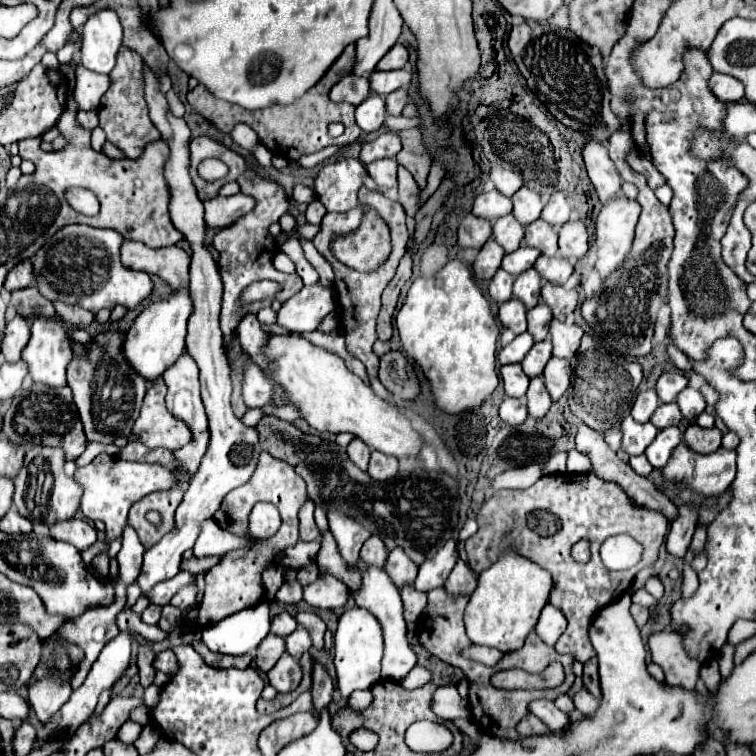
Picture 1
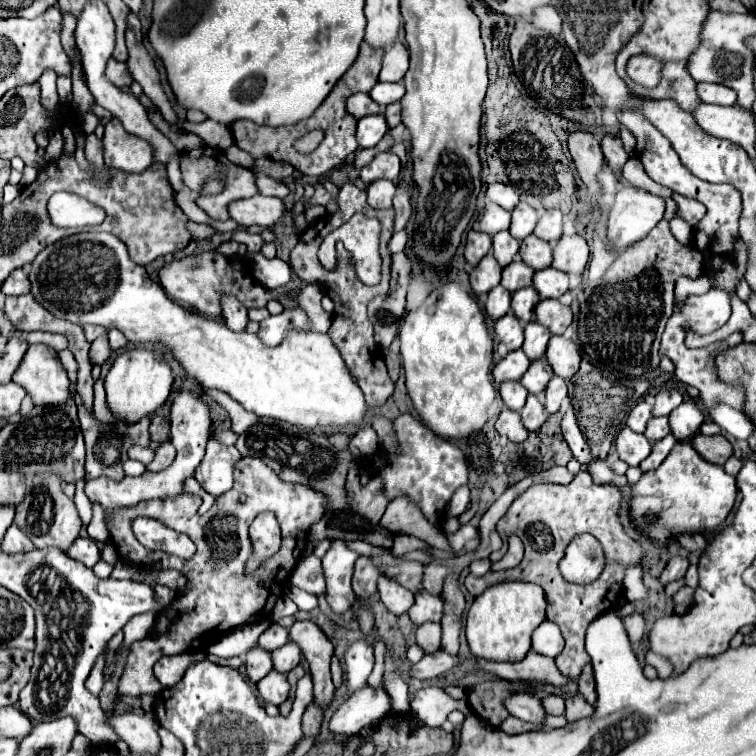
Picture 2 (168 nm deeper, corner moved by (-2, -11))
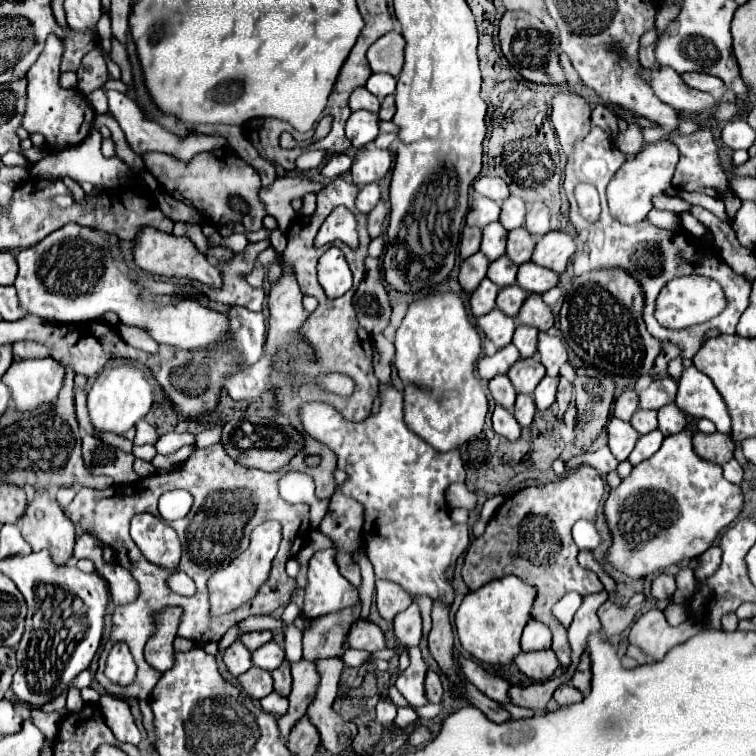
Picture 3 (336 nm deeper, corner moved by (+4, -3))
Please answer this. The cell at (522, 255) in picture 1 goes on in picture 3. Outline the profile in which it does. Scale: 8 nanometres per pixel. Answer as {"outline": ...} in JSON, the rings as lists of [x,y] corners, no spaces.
{"outline":[[[500,256],[488,268],[488,278],[500,288],[516,284],[516,274],[518,274],[518,266],[508,256]]]}

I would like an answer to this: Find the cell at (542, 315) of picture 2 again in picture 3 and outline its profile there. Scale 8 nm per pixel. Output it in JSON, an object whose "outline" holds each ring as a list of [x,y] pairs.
{"outline":[[[530,294],[526,298],[526,304],[520,308],[518,318],[520,318],[520,324],[534,326],[542,332],[546,332],[554,326],[554,312],[550,306],[544,304],[544,300],[538,294]]]}

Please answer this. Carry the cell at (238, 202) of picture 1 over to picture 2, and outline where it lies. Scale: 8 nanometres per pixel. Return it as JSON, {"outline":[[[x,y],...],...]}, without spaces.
{"outline":[[[256,194],[246,200],[236,200],[228,206],[232,220],[248,226],[262,226],[262,228],[274,228],[284,216],[286,206],[280,198],[268,198],[262,194]]]}

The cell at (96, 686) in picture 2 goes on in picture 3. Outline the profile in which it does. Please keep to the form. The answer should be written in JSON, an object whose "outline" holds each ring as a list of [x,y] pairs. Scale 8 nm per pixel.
{"outline":[[[70,688],[68,690],[68,710],[70,712],[78,712],[78,710],[82,710],[84,708],[84,700],[82,700],[82,694],[80,694],[80,690],[78,688]]]}

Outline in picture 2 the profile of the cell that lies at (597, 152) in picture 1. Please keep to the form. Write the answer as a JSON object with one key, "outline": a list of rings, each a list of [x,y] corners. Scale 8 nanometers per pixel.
{"outline":[[[574,130],[568,134],[568,152],[582,182],[596,182],[596,174],[604,164],[604,154],[600,150],[598,138],[592,132]]]}

